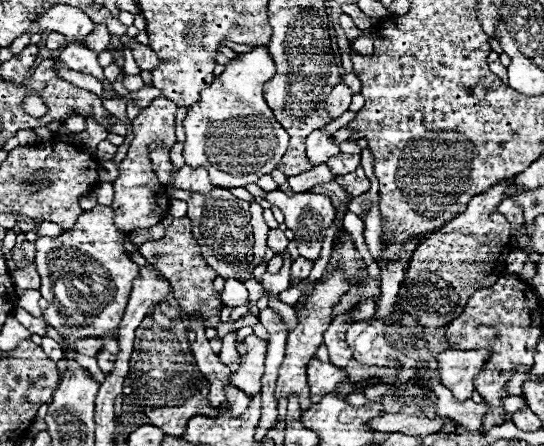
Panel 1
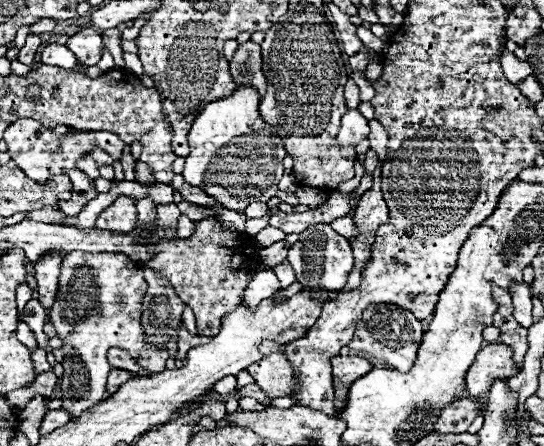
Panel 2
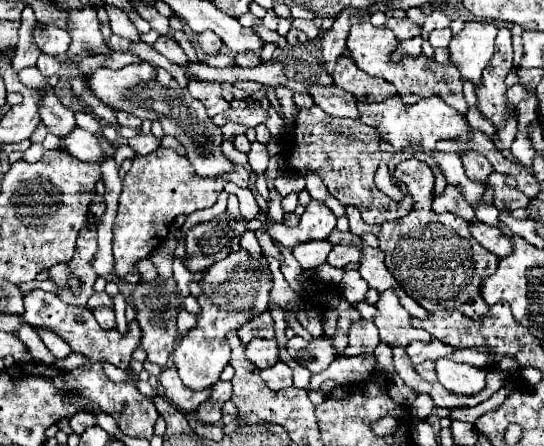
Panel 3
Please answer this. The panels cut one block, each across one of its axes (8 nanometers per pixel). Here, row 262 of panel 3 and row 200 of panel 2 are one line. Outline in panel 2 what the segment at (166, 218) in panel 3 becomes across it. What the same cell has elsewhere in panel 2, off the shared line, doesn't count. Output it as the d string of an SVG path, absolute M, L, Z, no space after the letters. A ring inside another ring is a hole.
M118 196L112 206L108 206L96 218L98 230L112 230L112 232L132 232L136 226L136 202L128 196Z

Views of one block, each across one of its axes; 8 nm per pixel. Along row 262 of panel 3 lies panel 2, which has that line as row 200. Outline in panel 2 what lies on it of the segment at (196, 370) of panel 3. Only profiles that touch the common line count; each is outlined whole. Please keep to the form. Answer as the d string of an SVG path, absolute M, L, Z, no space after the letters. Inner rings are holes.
M238 86L228 100L206 104L188 134L190 154L182 172L184 180L202 188L228 210L242 212L252 202L268 202L278 192L286 150L274 128L260 120L258 94L252 86Z

